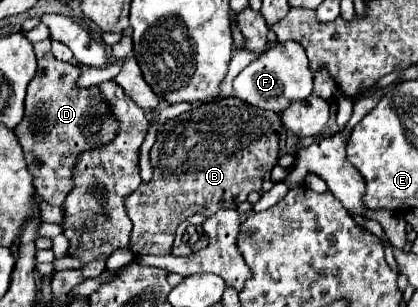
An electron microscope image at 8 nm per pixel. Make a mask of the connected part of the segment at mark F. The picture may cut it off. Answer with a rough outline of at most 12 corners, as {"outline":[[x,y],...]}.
{"outline":[[296,41],[272,45],[234,79],[244,103],[282,113],[312,93]]}

